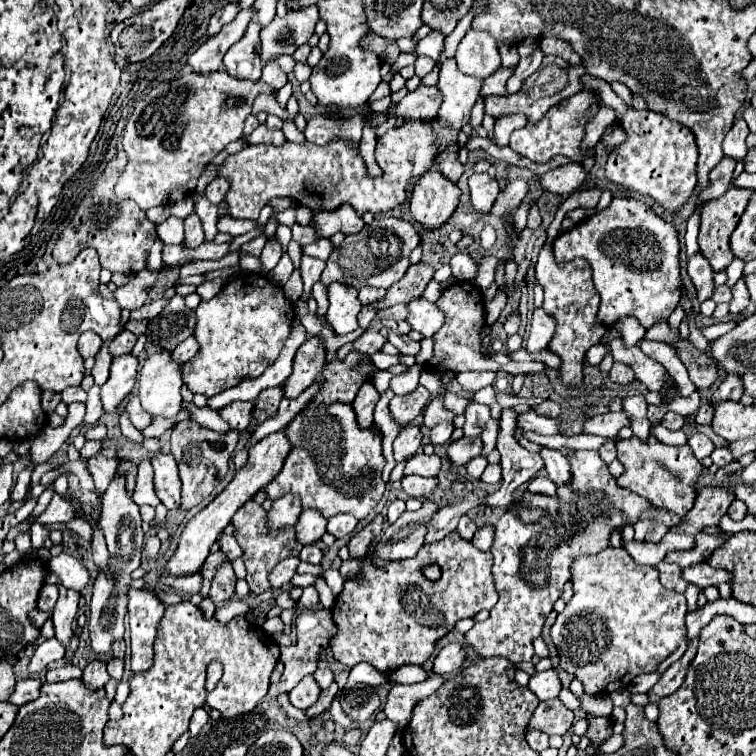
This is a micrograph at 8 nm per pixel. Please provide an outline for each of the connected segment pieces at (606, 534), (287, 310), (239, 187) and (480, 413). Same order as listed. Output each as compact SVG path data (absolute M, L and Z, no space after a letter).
M576 451L570 455L572 463L572 483L568 487L558 489L558 499L546 497L546 495L532 495L524 493L522 503L538 505L546 511L546 517L536 525L520 523L512 513L504 513L500 521L494 527L494 543L492 543L492 575L494 585L500 595L498 603L490 611L490 617L482 623L476 623L468 633L464 645L474 649L480 657L506 657L508 661L530 661L534 655L532 641L540 637L542 625L546 615L552 611L554 601L562 595L562 587L566 581L570 581L568 567L572 559L578 559L580 555L596 555L596 551L602 551L610 545L610 533L612 529L622 529L626 521L636 523L638 517L652 509L652 505L646 499L640 499L640 495L632 495L632 491L624 491L616 485L616 479L610 475L608 465L600 459L598 451Z
M236 275L222 287L216 297L200 303L196 315L198 323L194 335L200 343L200 351L188 363L184 363L184 383L192 393L214 397L224 389L240 385L246 379L260 377L264 369L276 361L286 337L290 335L290 327L294 321L294 305L284 297L284 291L274 287L264 275Z
M404 119L400 125L378 137L375 159L382 175L370 177L360 149L342 137L332 139L322 147L290 141L282 145L248 145L240 153L230 155L220 169L220 175L232 183L224 200L234 218L253 221L257 221L260 209L272 197L290 197L296 203L302 203L302 207L308 207L312 213L334 211L344 203L352 205L358 217L366 211L374 215L388 213L402 205L410 197L412 185L438 163L442 147L444 143L434 133L432 121Z
M468 401L466 409L464 409L464 417L466 417L464 435L480 437L486 427L486 421L490 419L490 409L486 405L478 405L474 401Z

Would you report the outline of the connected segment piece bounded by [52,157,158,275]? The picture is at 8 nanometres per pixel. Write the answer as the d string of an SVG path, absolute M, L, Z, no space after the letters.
M114 157L106 165L104 173L100 175L96 187L92 187L86 193L74 219L62 231L58 243L52 251L52 257L58 263L70 263L82 249L94 247L100 255L100 265L104 269L110 269L112 273L118 271L118 273L132 275L132 273L138 273L146 267L146 257L150 253L150 247L158 239L158 235L156 235L156 225L146 219L146 213L140 207L136 207L134 203L128 203L128 201L120 203L114 195L116 179L124 171L126 163L128 163L126 157Z

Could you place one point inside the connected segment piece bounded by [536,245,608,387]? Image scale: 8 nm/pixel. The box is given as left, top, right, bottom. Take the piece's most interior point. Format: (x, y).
(570, 299)

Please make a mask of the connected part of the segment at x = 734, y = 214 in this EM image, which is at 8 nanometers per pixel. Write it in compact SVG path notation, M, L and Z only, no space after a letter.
M730 187L720 199L708 201L698 209L700 211L698 245L700 245L700 253L708 259L712 271L724 271L730 265L730 261L734 259L734 255L730 251L730 235L736 229L736 221L744 213L744 207L746 207L750 195L752 195L750 189L734 189L734 187Z

